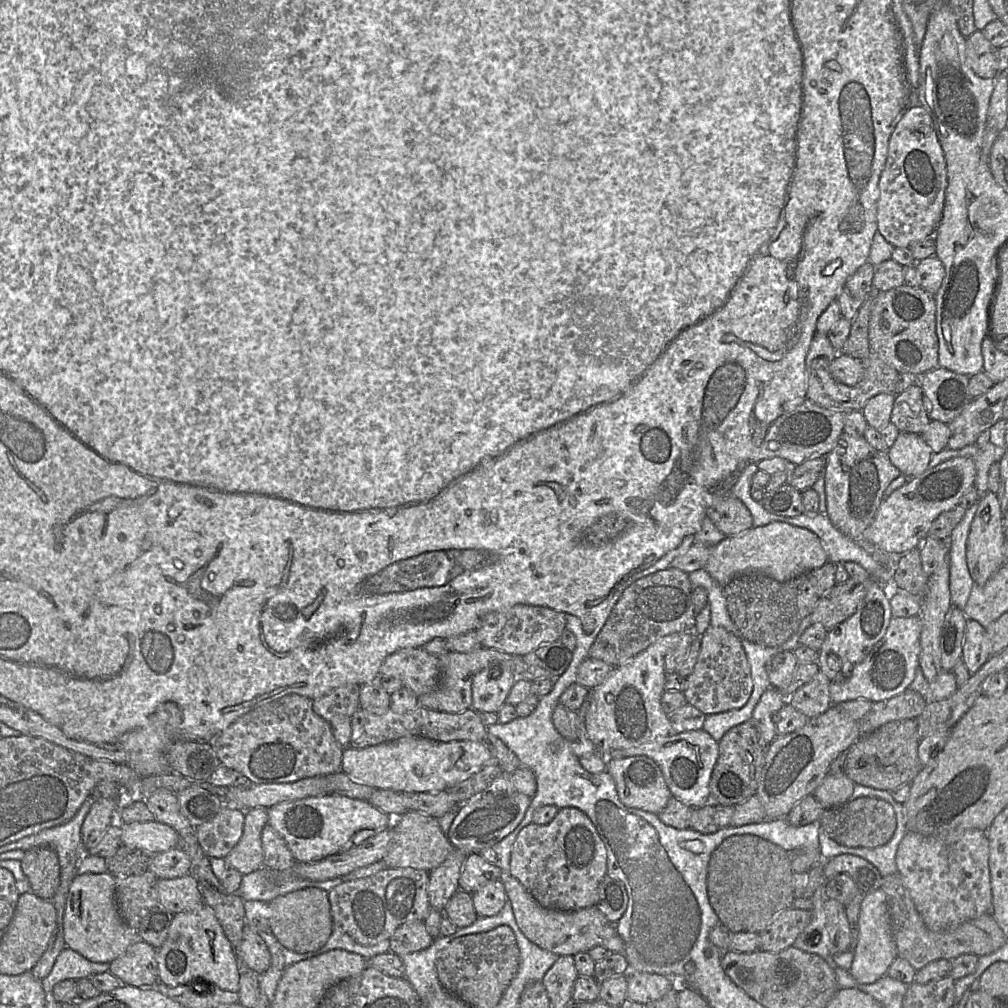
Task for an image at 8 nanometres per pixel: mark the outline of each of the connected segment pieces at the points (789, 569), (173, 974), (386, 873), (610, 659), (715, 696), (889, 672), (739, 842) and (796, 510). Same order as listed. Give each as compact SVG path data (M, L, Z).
M772 522L725 537L717 545L710 547L710 555L704 569L723 587L735 577L744 574L763 574L784 583L803 573L819 569L827 562L828 557L814 532L784 522Z
M207 904L174 914L168 936L157 949L159 981L168 986L218 987L238 992L242 965L214 910Z
M386 868L374 875L344 881L328 892L334 926L340 926L353 940L374 945L392 937L402 924L424 921L431 911L428 897L430 872L414 868Z
M668 567L632 583L623 591L592 644L588 658L617 667L664 636L693 632L695 624L689 574Z
M709 626L701 639L697 661L686 678L686 688L683 691L686 702L704 715L741 708L748 701L753 689L751 668L741 638L723 627Z
M920 616L892 617L885 635L872 647L869 654L852 668L849 675L830 683L832 706L856 699L880 702L906 691L920 667L920 633Z
M751 834L732 835L711 853L707 890L711 907L730 932L759 933L795 900L793 875L787 852L772 842Z
M790 484L764 493L761 504L767 512L778 516L796 517L804 513L802 493Z

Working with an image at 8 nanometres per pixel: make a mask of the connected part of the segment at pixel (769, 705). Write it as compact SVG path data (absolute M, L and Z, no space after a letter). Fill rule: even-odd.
M770 686L763 692L753 710L751 722L757 730L760 742L766 747L777 736L776 716L786 701L778 690Z

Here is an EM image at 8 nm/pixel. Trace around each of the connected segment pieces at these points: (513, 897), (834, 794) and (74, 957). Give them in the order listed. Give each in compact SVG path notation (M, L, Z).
M503 875L502 882L519 929L528 940L538 947L558 957L588 952L596 946L602 946L609 952L624 955L624 943L615 924L608 921L594 906L568 912L545 909L516 878L511 875Z
M827 774L812 795L824 809L833 808L852 798L854 786L855 783L845 774Z
M65 946L58 955L49 974L41 980L43 990L50 995L53 986L63 980L90 979L98 973L109 971L110 963L92 962Z

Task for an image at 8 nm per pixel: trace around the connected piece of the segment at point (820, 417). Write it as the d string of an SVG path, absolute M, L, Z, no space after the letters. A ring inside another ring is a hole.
M806 399L796 409L781 415L771 424L760 447L752 452L750 463L780 457L791 465L799 465L809 458L825 457L844 432L848 412L825 408Z

